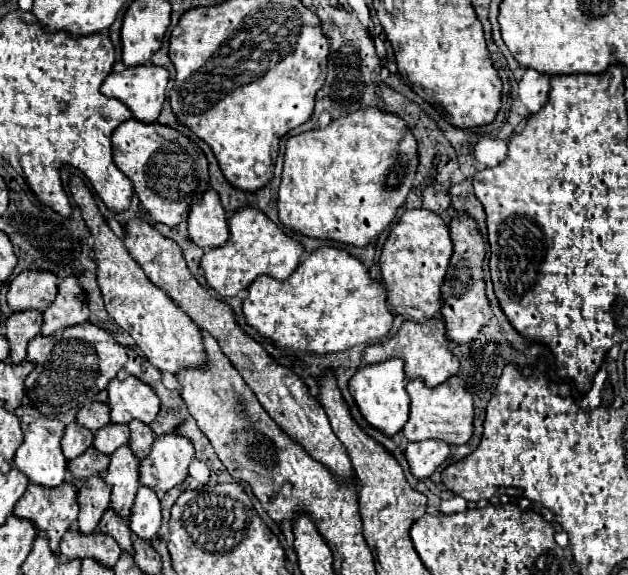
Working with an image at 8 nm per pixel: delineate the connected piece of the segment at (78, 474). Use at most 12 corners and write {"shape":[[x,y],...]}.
{"shape":[[93,447],[69,461],[73,481],[101,475],[109,457],[93,453]]}

